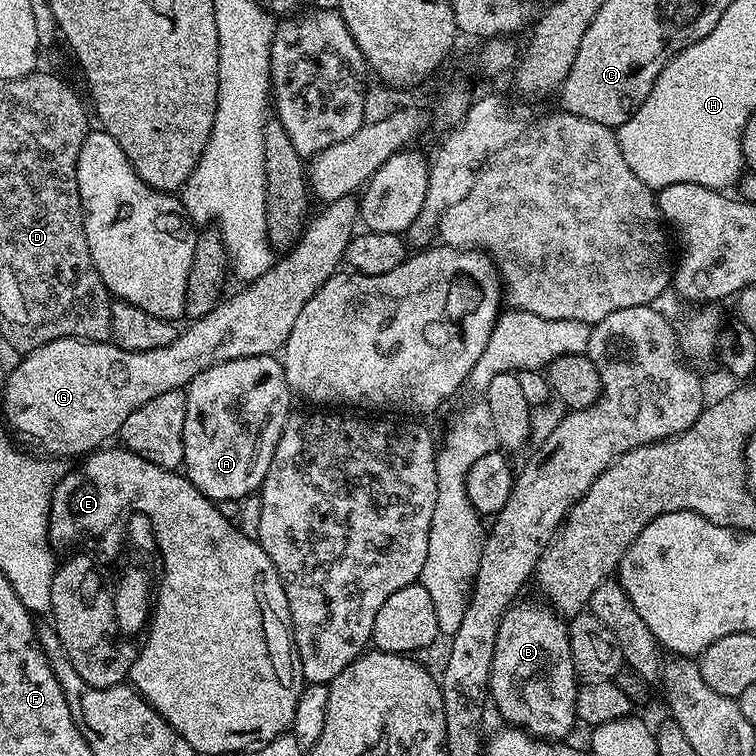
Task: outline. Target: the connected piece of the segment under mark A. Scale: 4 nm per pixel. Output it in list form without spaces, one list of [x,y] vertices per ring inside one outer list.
[[[275,355],[234,358],[208,368],[188,383],[186,389],[186,426],[184,427],[183,471],[188,481],[213,502],[240,500],[257,491],[270,470],[274,450],[286,426],[293,393],[286,382],[284,365]]]

